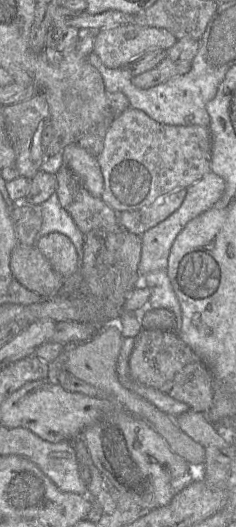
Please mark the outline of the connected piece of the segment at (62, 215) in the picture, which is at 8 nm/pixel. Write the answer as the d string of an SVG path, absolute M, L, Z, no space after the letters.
M56 192L40 205L40 213L42 215L42 225L37 235L37 240L53 232L67 236L76 248L81 268L84 234L78 229L71 215L63 209Z

